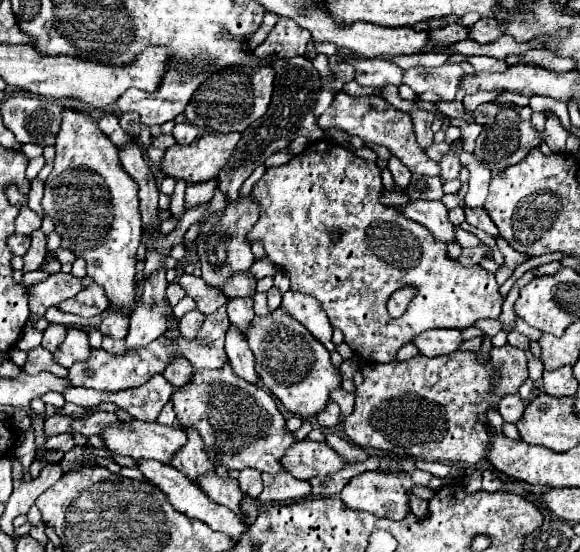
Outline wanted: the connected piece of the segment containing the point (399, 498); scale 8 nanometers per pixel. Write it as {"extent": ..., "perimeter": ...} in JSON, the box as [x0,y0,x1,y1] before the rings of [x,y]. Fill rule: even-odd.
{"extent":[340,471,408,519],"perimeter":[[[366,471],[348,481],[340,491],[348,509],[366,511],[376,517],[400,519],[408,513],[408,493],[396,475]]]}

